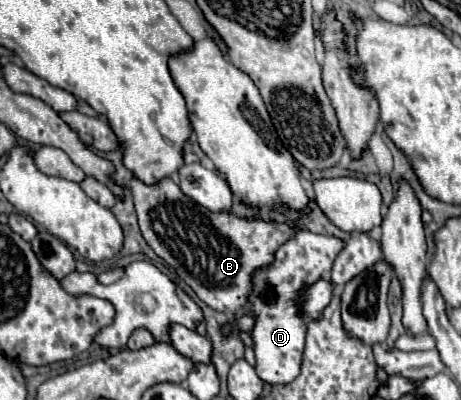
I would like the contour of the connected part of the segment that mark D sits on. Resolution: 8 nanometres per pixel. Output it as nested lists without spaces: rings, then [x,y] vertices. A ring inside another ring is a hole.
[[[296,230],[296,234],[276,250],[272,264],[256,268],[252,272],[248,316],[254,318],[252,342],[256,354],[256,372],[264,382],[288,384],[298,376],[306,338],[306,316],[302,310],[304,302],[302,294],[308,286],[330,274],[330,268],[344,246],[346,242],[342,238]]]

